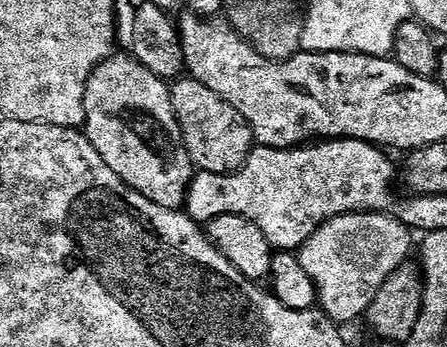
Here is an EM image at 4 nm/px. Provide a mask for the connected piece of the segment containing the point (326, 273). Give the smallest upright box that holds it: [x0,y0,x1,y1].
[297,212,413,326]

